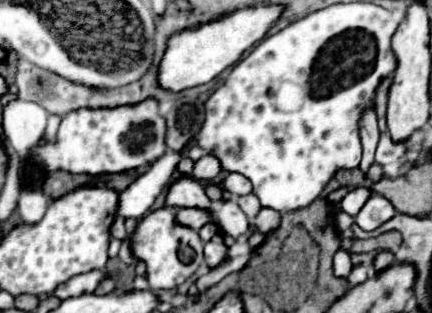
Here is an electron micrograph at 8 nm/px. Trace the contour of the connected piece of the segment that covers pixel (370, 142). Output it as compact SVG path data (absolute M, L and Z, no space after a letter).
M367 109L363 113L363 119L359 123L360 139L363 143L363 159L359 163L361 171L367 171L369 165L373 165L373 155L375 155L375 147L379 141L379 129L377 129L377 117L373 109Z

